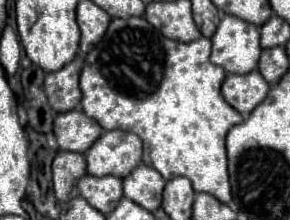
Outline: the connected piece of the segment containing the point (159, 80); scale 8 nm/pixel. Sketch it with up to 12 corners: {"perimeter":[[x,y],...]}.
{"perimeter":[[112,19],[82,111],[164,179],[230,203],[242,121],[206,37]]}

